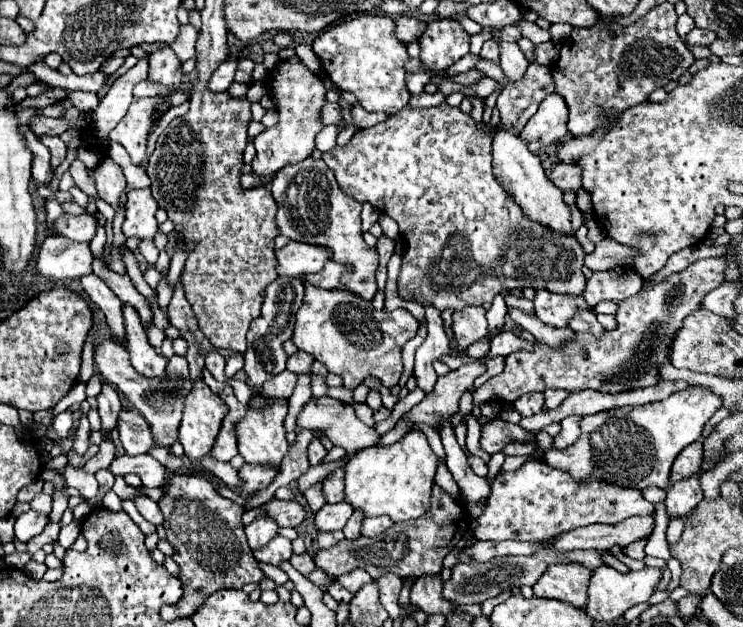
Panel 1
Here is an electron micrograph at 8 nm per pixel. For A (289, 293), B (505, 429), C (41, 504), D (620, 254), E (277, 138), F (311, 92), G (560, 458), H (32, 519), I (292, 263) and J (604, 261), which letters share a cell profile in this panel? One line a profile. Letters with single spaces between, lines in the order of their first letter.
A
B
C
D J
E F
G
H
I

